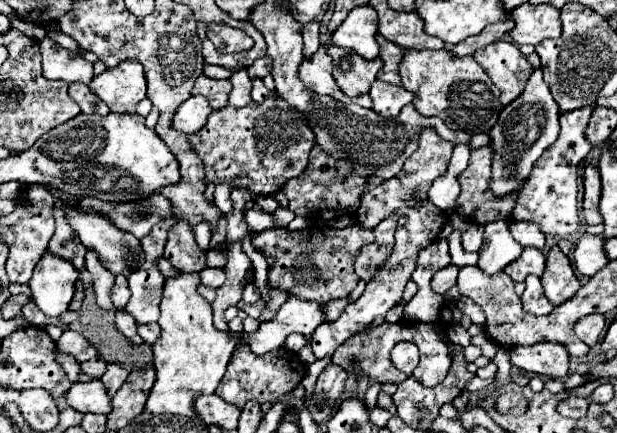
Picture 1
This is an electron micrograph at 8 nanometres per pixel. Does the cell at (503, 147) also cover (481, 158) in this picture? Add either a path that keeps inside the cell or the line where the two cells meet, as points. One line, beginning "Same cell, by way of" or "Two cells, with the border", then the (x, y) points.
Two cells, with the border (490, 146), (493, 147), (494, 152), (492, 180), (490, 181), (492, 191), (497, 196), (518, 192)

